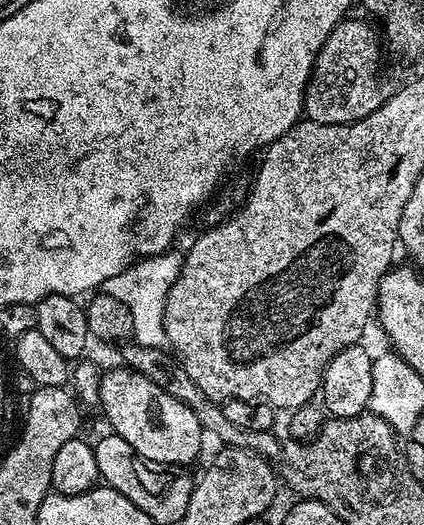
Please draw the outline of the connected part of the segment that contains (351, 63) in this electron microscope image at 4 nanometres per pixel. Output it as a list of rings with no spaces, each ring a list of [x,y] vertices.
[[[346,17],[331,29],[327,41],[322,45],[321,52],[317,55],[317,62],[313,64],[313,72],[309,75],[309,84],[305,86],[303,100],[303,115],[310,123],[323,125],[343,125],[354,123],[379,109],[394,94],[395,83],[387,76],[381,75],[381,53],[383,55],[383,39],[372,27],[372,22],[364,23],[361,19]]]

